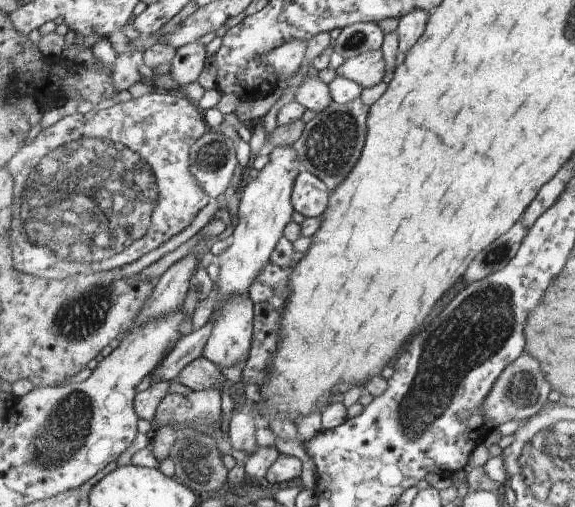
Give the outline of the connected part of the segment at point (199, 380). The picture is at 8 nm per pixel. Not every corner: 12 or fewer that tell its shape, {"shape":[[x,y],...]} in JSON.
{"shape":[[207,356],[189,363],[177,380],[202,391],[227,378]]}

